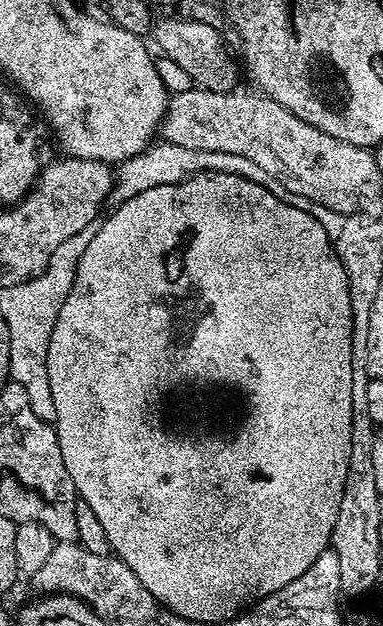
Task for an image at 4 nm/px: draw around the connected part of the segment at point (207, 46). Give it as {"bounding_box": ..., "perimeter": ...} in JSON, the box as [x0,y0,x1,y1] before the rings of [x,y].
{"bounding_box":[152,16,238,92],"perimeter":[[[171,16],[153,23],[152,39],[159,46],[161,57],[180,64],[188,72],[193,85],[212,92],[230,92],[235,89],[234,81],[238,74],[234,71],[234,62],[230,59],[228,45],[223,31],[212,24],[196,24],[187,18]]]}

